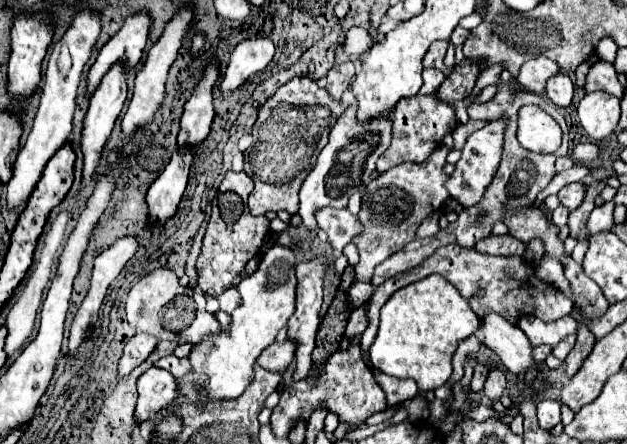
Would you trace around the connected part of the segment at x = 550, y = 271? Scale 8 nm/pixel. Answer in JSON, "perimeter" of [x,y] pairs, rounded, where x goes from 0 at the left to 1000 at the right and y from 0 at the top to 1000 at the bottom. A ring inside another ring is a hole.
{"perimeter":[[[866,577],[866,581],[860,586],[860,595],[853,599],[853,617],[856,617],[863,631],[869,631],[869,635],[885,640],[888,649],[895,649],[895,653],[911,671],[907,635],[898,626],[898,604],[895,604],[895,595],[892,595],[885,581]]]}

